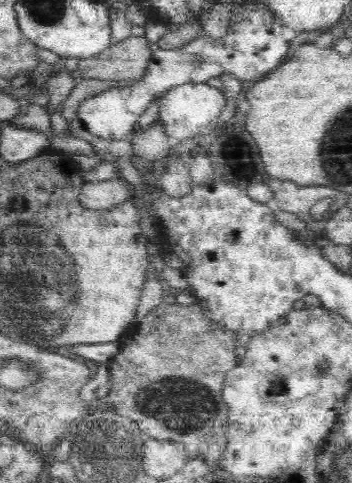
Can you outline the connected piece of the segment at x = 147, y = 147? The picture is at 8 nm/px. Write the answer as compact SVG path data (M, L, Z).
M156 121L145 130L136 130L129 140L134 156L154 161L172 153L168 148L168 138L163 125Z

